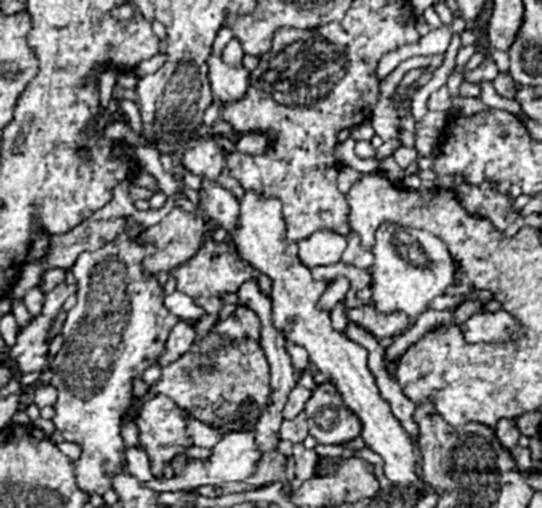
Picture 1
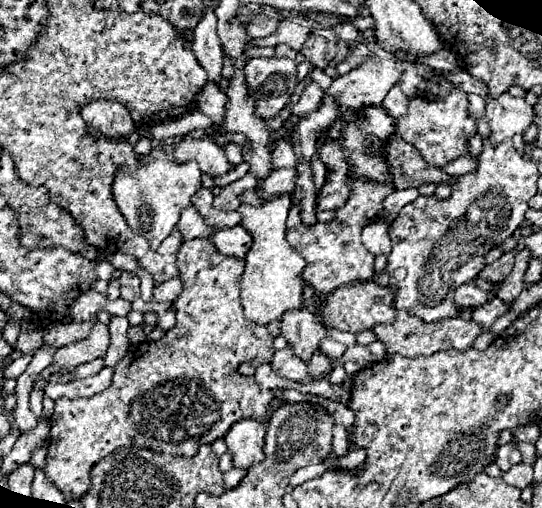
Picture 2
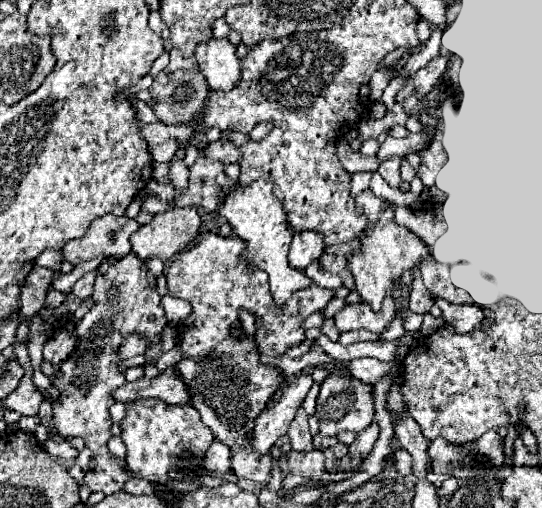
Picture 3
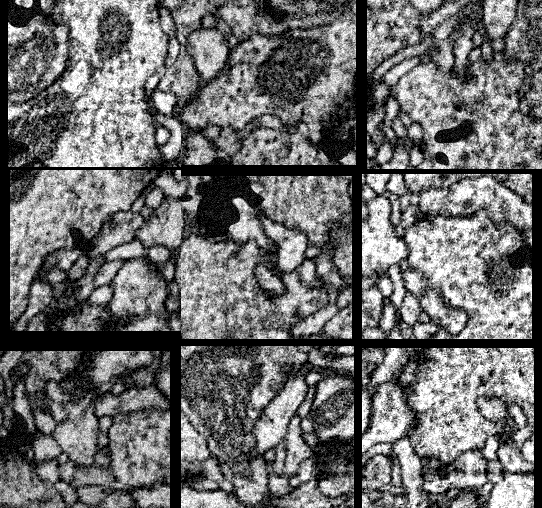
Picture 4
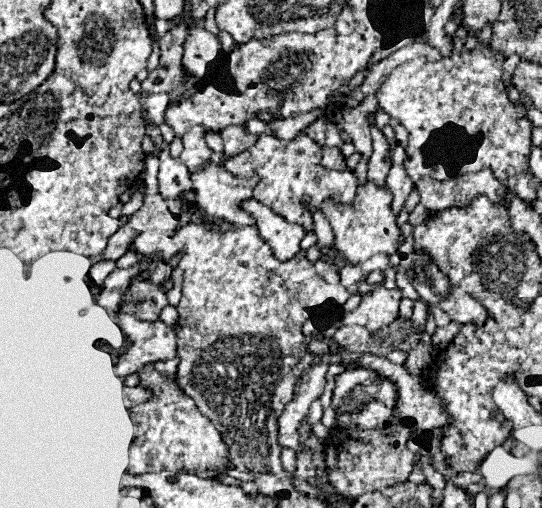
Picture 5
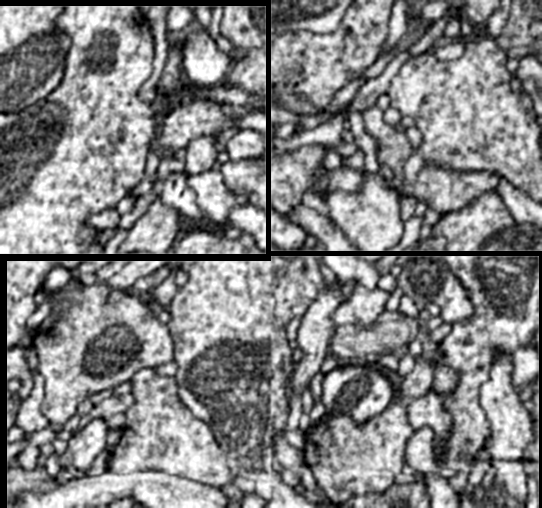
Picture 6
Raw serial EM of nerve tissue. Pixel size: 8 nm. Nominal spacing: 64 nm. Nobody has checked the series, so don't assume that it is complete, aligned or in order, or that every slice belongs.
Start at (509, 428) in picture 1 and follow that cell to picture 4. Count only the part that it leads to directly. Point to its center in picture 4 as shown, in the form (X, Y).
(473, 461)

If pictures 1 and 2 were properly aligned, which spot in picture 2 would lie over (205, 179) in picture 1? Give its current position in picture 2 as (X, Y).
(304, 348)

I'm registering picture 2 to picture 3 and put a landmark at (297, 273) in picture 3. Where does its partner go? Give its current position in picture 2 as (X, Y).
(254, 227)

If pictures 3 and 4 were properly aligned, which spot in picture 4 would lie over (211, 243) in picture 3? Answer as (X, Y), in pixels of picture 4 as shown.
(201, 249)

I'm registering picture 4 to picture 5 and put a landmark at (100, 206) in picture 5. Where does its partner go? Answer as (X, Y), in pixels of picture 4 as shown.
(118, 200)

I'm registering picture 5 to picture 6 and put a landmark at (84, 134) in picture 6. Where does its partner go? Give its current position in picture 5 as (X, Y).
(80, 127)

